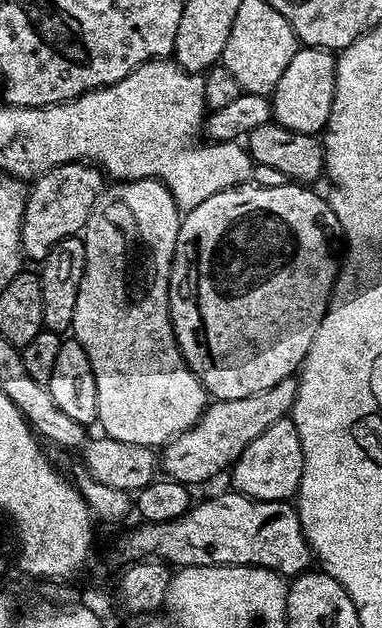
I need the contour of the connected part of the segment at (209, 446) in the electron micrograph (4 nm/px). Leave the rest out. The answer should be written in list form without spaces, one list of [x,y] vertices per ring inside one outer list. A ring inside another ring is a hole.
[[[284,378],[279,380],[269,390],[255,392],[255,396],[243,396],[243,400],[213,400],[206,405],[205,411],[201,413],[200,420],[195,423],[190,430],[184,430],[178,438],[173,438],[166,442],[159,454],[159,466],[162,471],[165,470],[170,479],[175,482],[184,482],[194,484],[193,482],[205,482],[208,478],[213,478],[216,474],[221,474],[230,469],[233,463],[237,461],[238,456],[255,440],[255,436],[263,436],[271,424],[275,424],[283,417],[286,417],[292,411],[297,395],[297,378]]]

